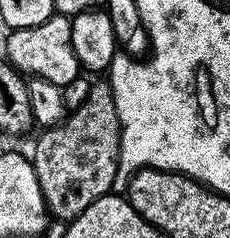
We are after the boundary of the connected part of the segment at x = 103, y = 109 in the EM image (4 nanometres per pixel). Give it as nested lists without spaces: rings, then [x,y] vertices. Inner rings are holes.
[[[106,80],[92,82],[87,101],[81,107],[74,108],[65,120],[54,127],[46,128],[39,134],[31,160],[41,187],[48,214],[63,221],[72,222],[84,209],[100,196],[112,192],[115,173],[118,171],[117,157],[121,145],[121,122],[115,109],[113,91]]]

